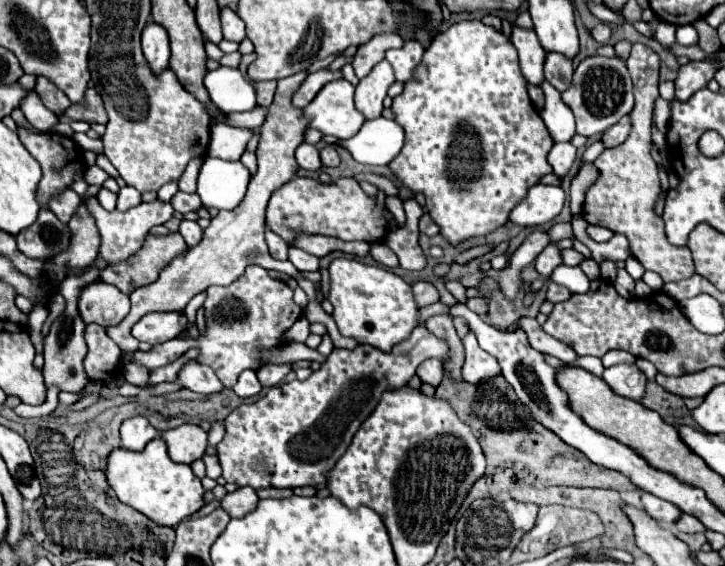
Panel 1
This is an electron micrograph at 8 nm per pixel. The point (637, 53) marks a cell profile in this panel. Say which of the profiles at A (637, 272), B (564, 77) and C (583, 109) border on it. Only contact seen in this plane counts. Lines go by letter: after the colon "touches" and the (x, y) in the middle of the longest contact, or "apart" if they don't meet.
A: touches (639, 261)
B: apart
C: touches (633, 85)

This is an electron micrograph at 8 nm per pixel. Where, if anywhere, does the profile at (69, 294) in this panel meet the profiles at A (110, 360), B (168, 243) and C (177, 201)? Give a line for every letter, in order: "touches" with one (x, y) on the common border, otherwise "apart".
A: touches (86, 354)
B: touches (100, 270)
C: apart

